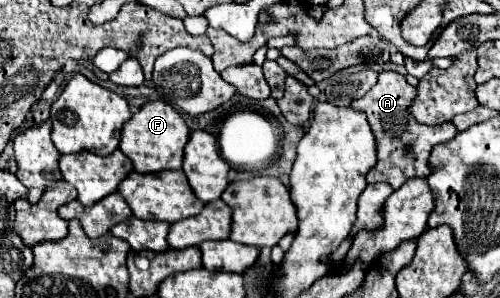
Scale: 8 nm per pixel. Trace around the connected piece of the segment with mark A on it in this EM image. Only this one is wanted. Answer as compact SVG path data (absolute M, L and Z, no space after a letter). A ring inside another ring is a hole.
M383 71L379 73L377 83L365 93L365 97L351 103L353 109L359 109L367 115L367 121L371 125L371 131L377 143L377 163L367 173L367 183L383 181L383 183L389 183L393 189L399 189L409 179L427 177L431 173L427 165L431 149L437 143L449 141L457 135L457 129L453 123L443 123L433 127L417 123L409 111L413 97L415 97L415 87L411 87L403 75L399 75L397 71ZM407 147L411 147L411 153L407 151Z

